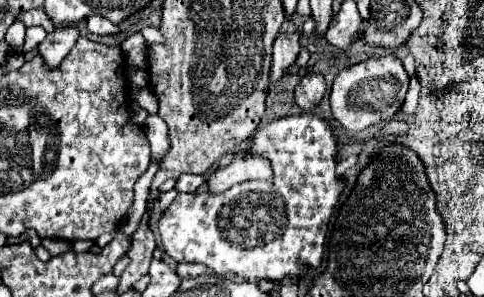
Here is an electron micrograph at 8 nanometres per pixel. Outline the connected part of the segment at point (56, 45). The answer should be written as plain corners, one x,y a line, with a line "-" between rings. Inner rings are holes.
65,27
65,29
55,29
53,33
47,35
47,39
37,47
43,63
47,69
55,69
61,65
61,61
67,57
75,41
79,39
77,27

